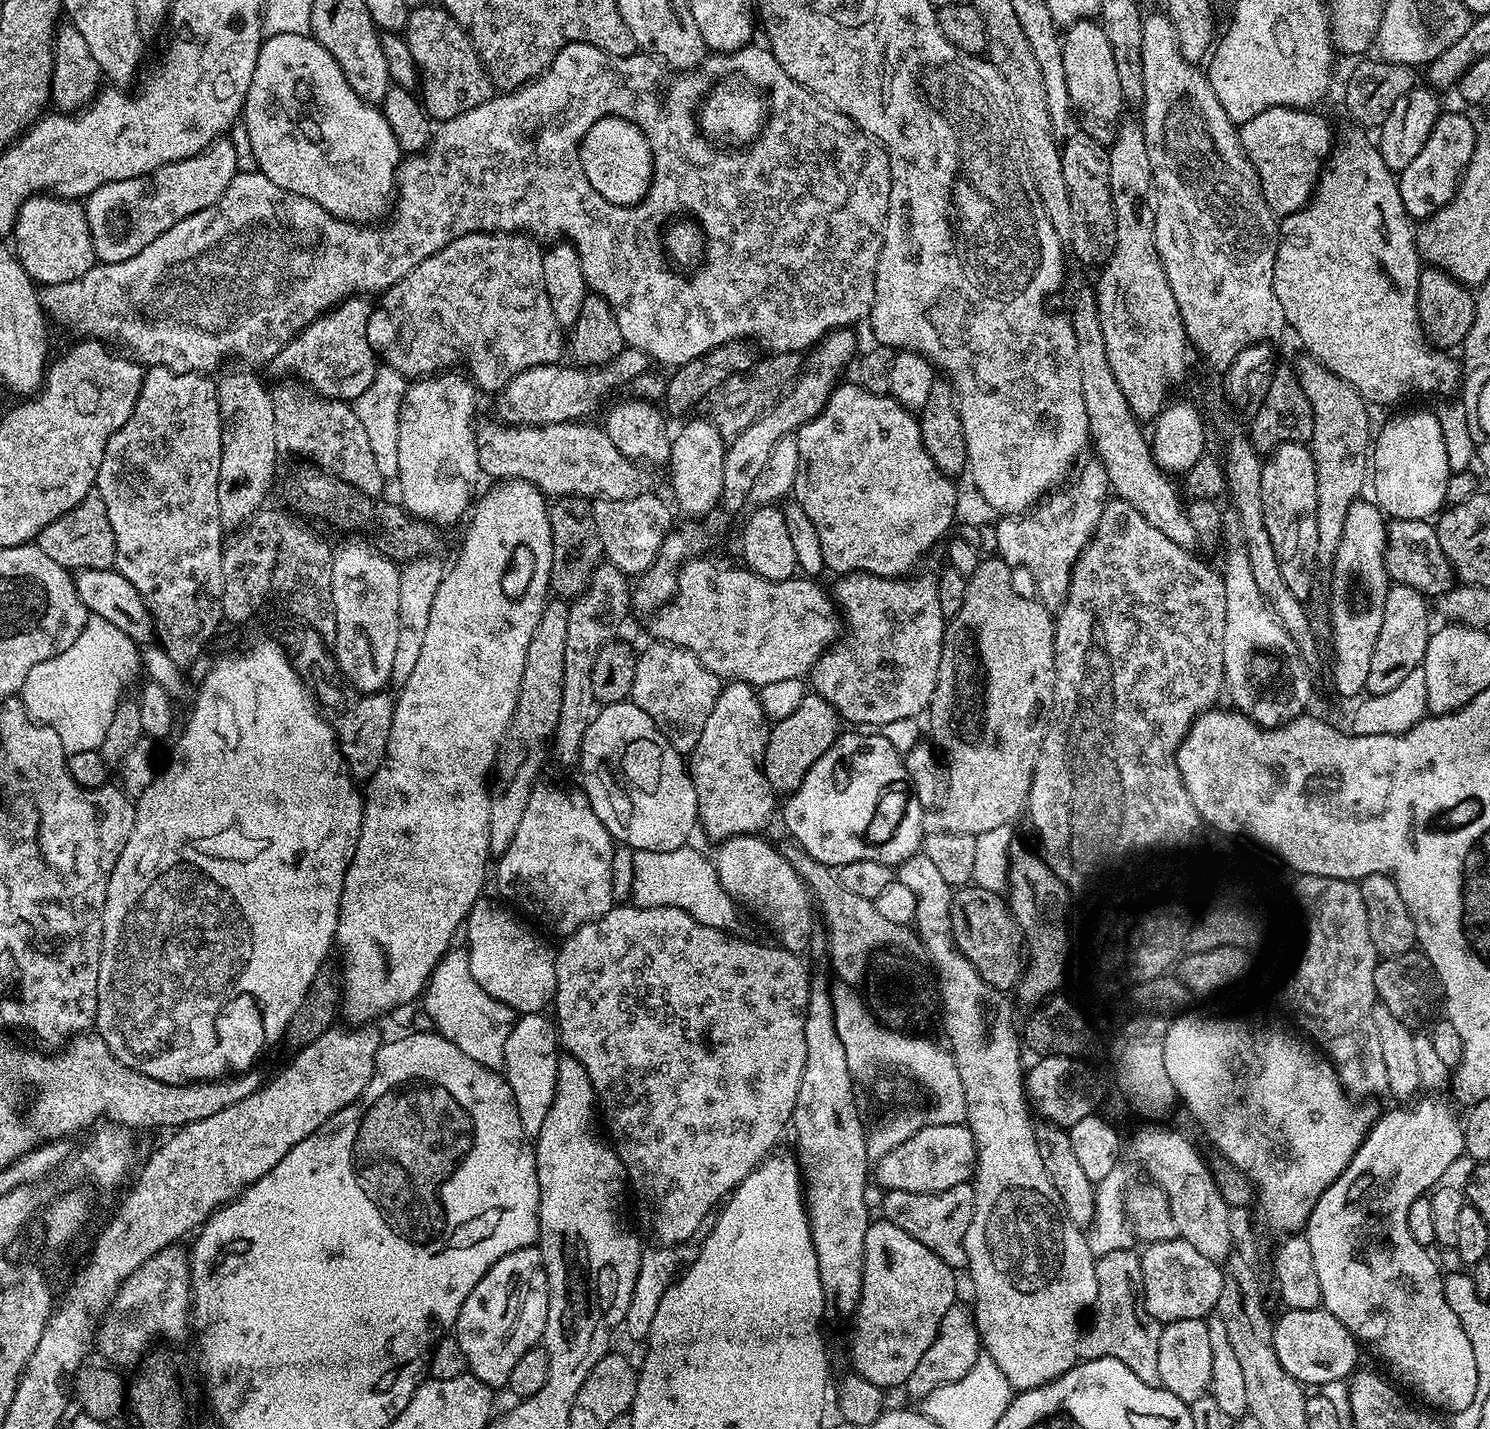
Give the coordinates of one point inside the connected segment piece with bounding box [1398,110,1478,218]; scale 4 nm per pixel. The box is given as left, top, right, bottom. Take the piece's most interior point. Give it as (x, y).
(1429, 182)

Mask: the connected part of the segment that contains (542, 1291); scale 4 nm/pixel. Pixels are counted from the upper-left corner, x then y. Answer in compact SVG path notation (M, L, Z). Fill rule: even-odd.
M539 1247L506 1254L470 1290L454 1325L454 1339L466 1354L468 1372L493 1390L508 1383L518 1358L544 1340L548 1313L548 1279Z

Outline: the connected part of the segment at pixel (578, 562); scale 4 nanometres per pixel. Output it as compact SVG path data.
M561 495L551 501L548 517L554 542L551 587L560 598L575 598L588 587L593 573L602 560L600 540L596 536L596 523L592 521L592 506L585 497Z

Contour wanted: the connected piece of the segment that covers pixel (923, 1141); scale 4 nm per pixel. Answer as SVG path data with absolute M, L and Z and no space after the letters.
M963 1124L923 1125L896 1148L883 1153L874 1166L874 1182L883 1191L907 1190L911 1193L938 1193L967 1183L975 1173L976 1143L968 1126Z

